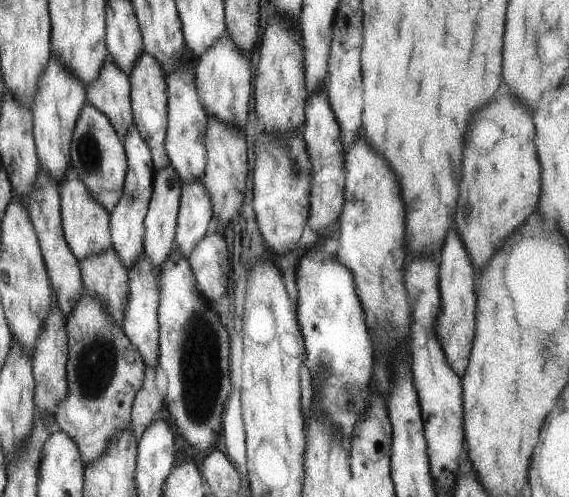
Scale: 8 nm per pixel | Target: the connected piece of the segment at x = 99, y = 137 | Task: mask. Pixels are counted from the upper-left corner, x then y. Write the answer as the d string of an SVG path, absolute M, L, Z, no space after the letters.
M86 102L78 116L69 150L71 164L77 169L80 179L110 214L121 198L127 172L127 159L123 140L115 132L108 116Z

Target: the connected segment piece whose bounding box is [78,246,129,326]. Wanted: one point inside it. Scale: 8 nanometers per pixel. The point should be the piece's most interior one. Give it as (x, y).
(103, 274)

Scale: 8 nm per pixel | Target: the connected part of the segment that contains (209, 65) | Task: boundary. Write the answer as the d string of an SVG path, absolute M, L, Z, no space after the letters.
M223 35L218 37L208 49L198 58L195 66L197 77L197 88L203 108L208 118L218 117L219 120L228 121L235 125L240 125L245 130L248 116L248 106L250 106L250 94L252 94L252 72L250 71L251 63L242 49L235 44L232 37Z

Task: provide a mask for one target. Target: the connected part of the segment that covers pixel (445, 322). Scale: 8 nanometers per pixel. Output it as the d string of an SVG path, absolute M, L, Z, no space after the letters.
M456 230L446 232L444 246L440 250L440 292L442 292L442 314L440 314L440 340L444 344L444 352L448 362L452 364L458 376L464 376L472 340L474 340L474 312L476 312L476 294L474 294L474 266L464 248L462 238Z

